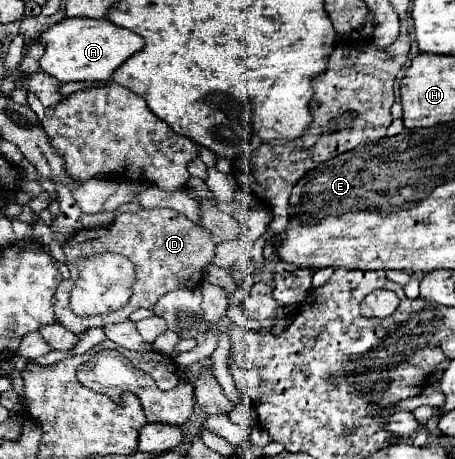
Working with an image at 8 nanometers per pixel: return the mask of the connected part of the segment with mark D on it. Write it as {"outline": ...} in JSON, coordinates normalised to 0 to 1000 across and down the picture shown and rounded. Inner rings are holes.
{"outline":[[[367,453],[310,458],[310,462],[292,462],[292,466],[266,462],[244,492],[191,501],[187,510],[191,510],[191,519],[174,519],[174,523],[160,519],[143,536],[143,553],[152,562],[152,584],[160,597],[152,610],[130,619],[125,645],[121,645],[125,649],[125,658],[121,658],[125,697],[165,728],[196,719],[204,710],[231,710],[240,702],[275,702],[284,693],[284,684],[301,671],[332,675],[358,641],[389,632],[389,623],[393,627],[429,627],[442,614],[455,580],[464,575],[464,566],[473,558],[473,523],[464,523],[464,510],[451,497],[429,492],[402,466],[389,466]],[[218,549],[257,549],[297,575],[292,645],[284,649],[284,658],[270,671],[262,671],[248,684],[178,693],[152,675],[152,636],[160,627],[160,610],[169,610],[169,571],[178,562],[196,562]]]}

